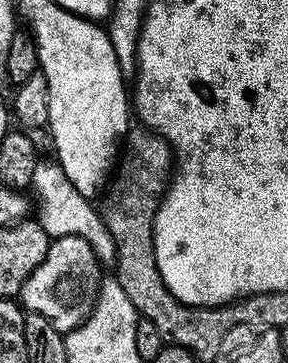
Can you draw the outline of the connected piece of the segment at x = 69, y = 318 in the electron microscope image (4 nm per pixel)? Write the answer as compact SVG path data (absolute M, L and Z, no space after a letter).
M63 236L61 239L53 239L49 242L42 265L38 265L38 269L26 277L18 296L19 302L25 312L46 317L46 321L50 321L50 325L54 325L54 329L61 333L72 331L84 324L96 302L96 271L96 257L82 237Z

